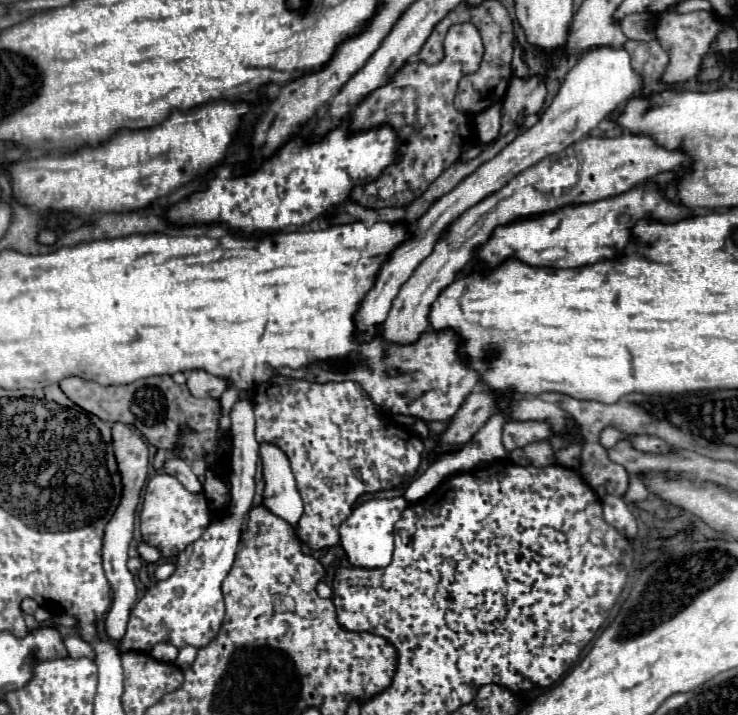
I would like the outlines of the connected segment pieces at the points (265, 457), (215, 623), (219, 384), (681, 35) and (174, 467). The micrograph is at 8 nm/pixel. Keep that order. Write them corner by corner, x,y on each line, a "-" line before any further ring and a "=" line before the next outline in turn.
264,442
260,444
260,460
264,478
262,506
296,528
304,508
288,456
276,444
=
242,392
240,400
234,404
232,412
232,472
230,472
230,484
232,484
232,502
224,516
220,516
218,522
212,522
206,532
192,542
182,554
176,558
176,572
162,582
156,582
144,598
134,606
128,622
128,632
118,644
120,652
126,650
138,650
138,652
150,652
154,644
158,642
172,642
176,648
182,646
194,646
202,648
210,640
216,638
222,620
224,620
224,600
222,600
222,580
230,572
236,548
240,542
244,520
254,504
256,496
256,462
258,462
258,442
254,438
254,410
248,402
248,392
=
192,370
188,372
186,386
196,398
220,398
220,394
228,388
228,382
204,370
=
664,12
658,16
656,26
656,38
662,44
662,48
668,52
668,66
662,74
664,84
682,84
690,78
694,78
700,70
702,56
710,50
708,32
704,32
704,12
688,12
688,14
676,14
676,12
=
172,458
166,462
164,466
164,472
178,478
182,482
182,486
186,486
186,490
198,494
198,490
202,490
202,484
198,480
198,476
192,472
190,464
184,460
184,458

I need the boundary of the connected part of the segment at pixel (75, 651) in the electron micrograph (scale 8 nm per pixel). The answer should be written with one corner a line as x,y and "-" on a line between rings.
69,635
64,638
64,645
71,658
78,659
81,657
95,658
95,652
93,648
83,641
81,638
73,635

